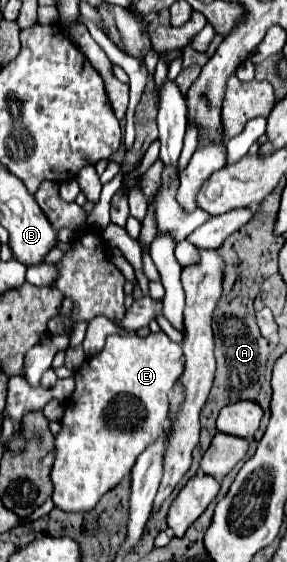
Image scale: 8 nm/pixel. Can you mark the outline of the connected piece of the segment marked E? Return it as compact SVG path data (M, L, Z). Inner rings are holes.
M128 332L128 334L110 334L106 338L106 344L104 348L96 354L96 356L90 356L84 360L84 366L80 366L80 370L76 370L74 374L75 389L71 396L66 400L66 414L62 418L62 430L60 434L56 436L56 462L54 462L54 468L52 468L52 484L54 484L54 494L52 494L52 500L58 508L66 510L66 512L86 512L86 510L92 510L96 506L96 502L110 490L114 488L130 470L132 466L136 464L136 458L156 440L160 438L160 434L164 432L164 422L168 420L168 394L174 386L174 382L178 380L178 376L182 374L184 366L182 366L182 346L172 342L164 332L156 332L156 334L148 334L148 336L138 336L136 332Z

